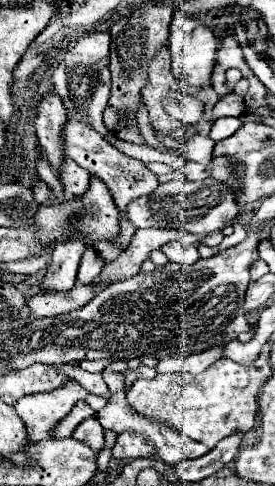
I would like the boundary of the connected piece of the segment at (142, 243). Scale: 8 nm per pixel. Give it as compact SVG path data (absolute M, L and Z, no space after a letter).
M144 228L138 230L130 242L130 246L126 250L122 250L122 254L118 254L118 258L114 262L104 264L98 282L108 282L114 284L116 280L124 280L130 276L136 276L140 272L142 262L148 258L148 254L160 246L164 246L170 240L182 240L186 238L186 242L194 244L198 242L196 234L186 234L186 230L160 230L160 228Z

